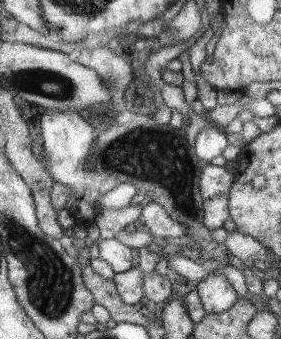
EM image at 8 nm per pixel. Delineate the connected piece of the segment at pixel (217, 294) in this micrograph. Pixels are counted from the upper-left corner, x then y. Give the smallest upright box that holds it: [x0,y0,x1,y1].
[196,275,239,314]

